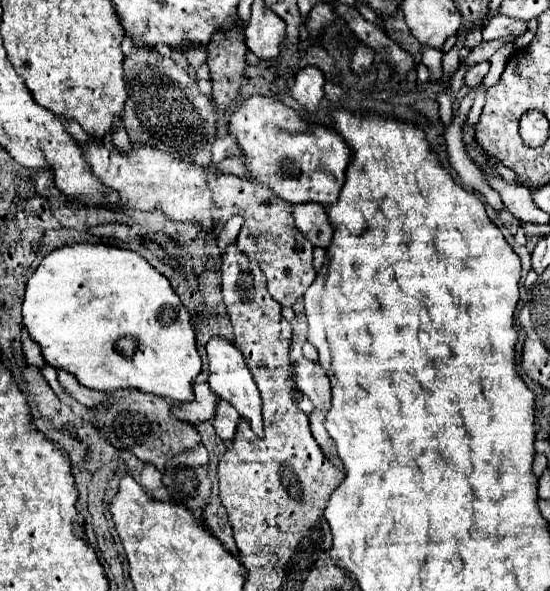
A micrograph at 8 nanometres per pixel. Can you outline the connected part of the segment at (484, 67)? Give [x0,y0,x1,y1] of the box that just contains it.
[465,61,491,87]

